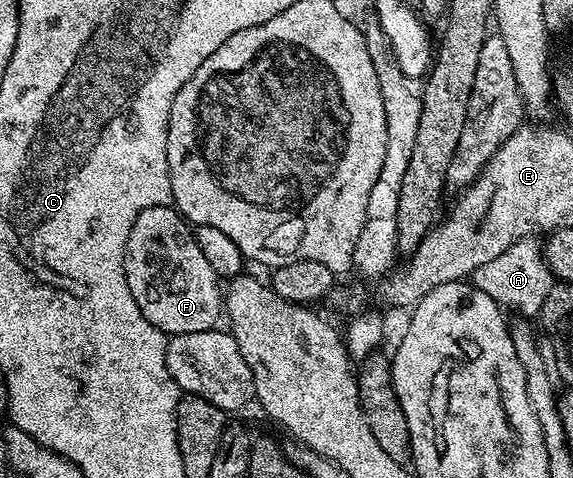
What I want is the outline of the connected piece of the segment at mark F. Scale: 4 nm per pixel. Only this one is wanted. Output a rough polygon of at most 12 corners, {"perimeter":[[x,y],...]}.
{"perimeter":[[137,215],[125,279],[165,334],[209,331],[225,305],[192,226]]}

